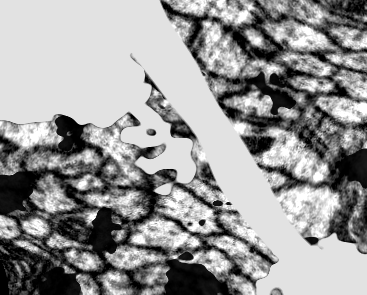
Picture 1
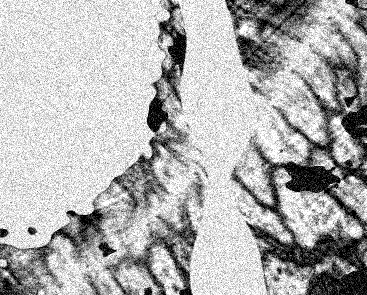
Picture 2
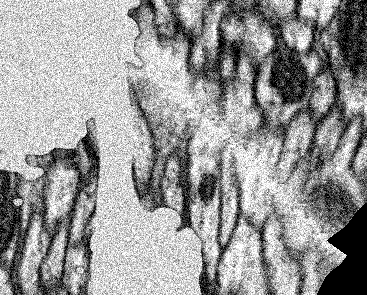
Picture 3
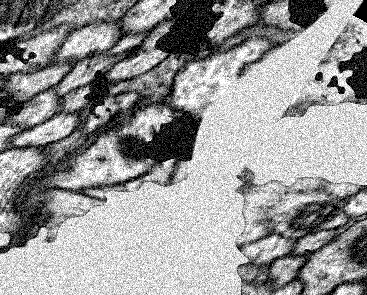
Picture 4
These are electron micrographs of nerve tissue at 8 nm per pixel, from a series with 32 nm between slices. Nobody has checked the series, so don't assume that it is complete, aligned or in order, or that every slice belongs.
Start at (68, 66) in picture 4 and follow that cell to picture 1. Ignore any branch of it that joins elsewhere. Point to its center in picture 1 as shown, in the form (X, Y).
(364, 62)

